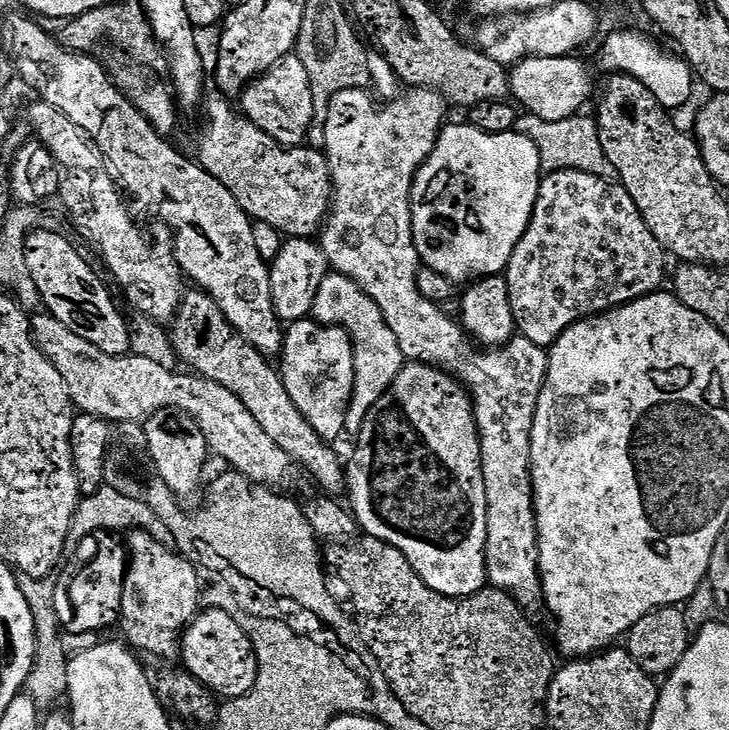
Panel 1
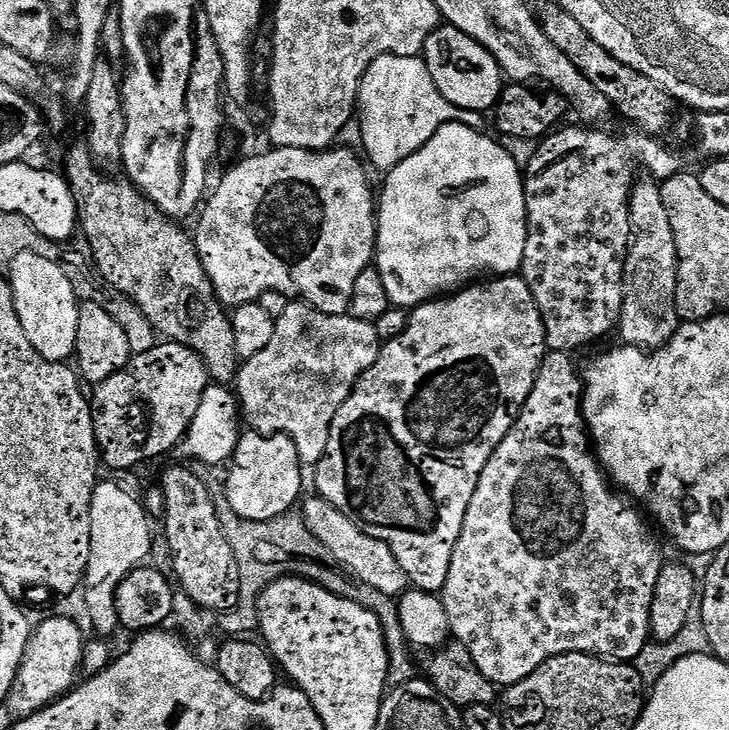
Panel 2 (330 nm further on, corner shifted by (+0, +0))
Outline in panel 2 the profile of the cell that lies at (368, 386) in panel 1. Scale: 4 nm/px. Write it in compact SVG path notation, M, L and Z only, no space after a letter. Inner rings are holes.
M289 302L282 318L276 320L274 339L259 354L254 354L254 358L243 361L236 373L234 392L247 427L263 436L288 436L298 450L301 465L314 466L326 454L334 414L338 414L342 402L350 398L362 374L366 374L378 358L382 339L376 328L373 321L359 320L351 314L331 316L322 314L307 302Z

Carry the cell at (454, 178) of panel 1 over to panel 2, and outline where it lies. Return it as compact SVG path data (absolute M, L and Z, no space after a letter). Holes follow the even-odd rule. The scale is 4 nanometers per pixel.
M459 122L444 124L410 158L406 158L398 167L383 177L384 189L378 192L378 211L376 213L376 254L374 266L382 274L382 282L386 286L389 305L405 310L411 310L419 305L428 303L443 297L449 290L459 289L469 283L468 276L475 272L488 272L484 274L495 274L497 277L510 276L519 273L524 266L524 251L526 250L526 238L528 237L528 215L526 214L526 194L524 193L524 173L522 164L515 160L502 145L499 139L491 140L487 131L479 128L471 128Z

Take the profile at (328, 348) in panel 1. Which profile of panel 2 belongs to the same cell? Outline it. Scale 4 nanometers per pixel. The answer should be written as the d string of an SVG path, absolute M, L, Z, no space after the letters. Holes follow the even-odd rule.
M245 431L236 444L236 453L232 455L228 470L227 494L239 518L273 520L287 516L295 509L292 507L296 499L297 504L301 499L305 469L294 442L288 436L263 436L261 432Z

